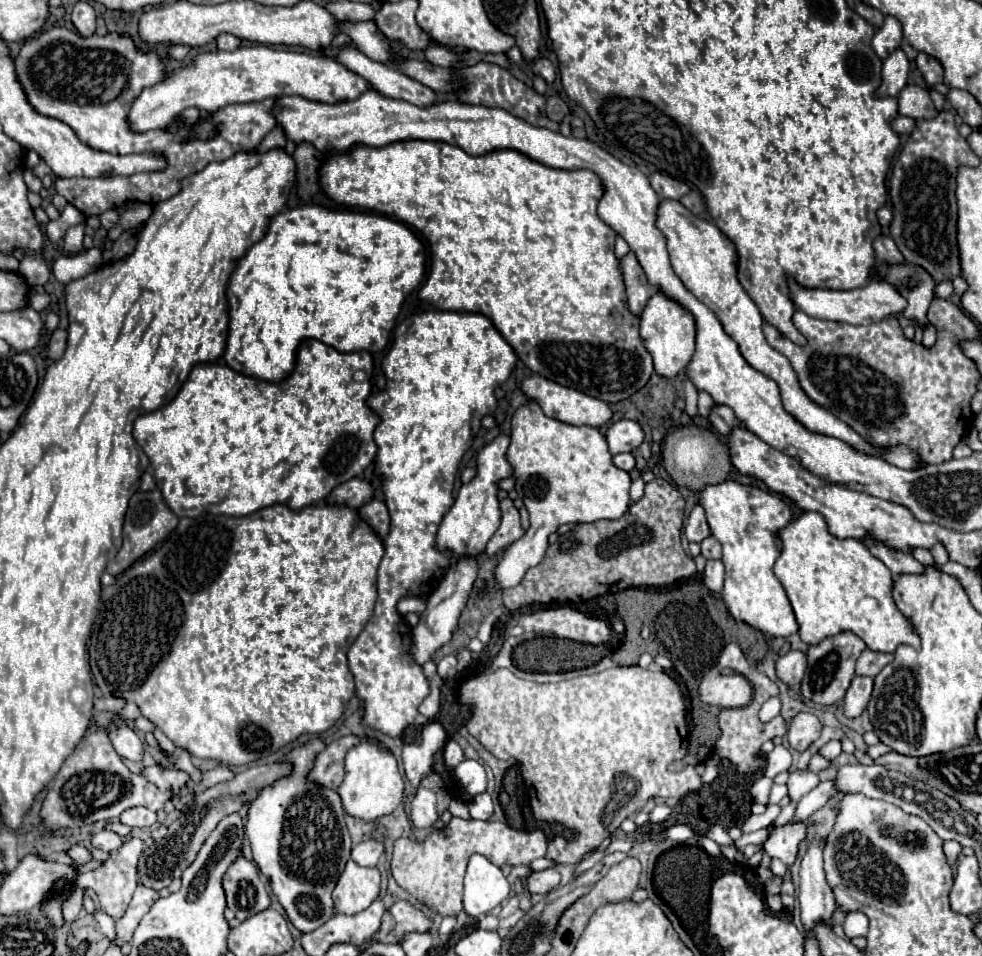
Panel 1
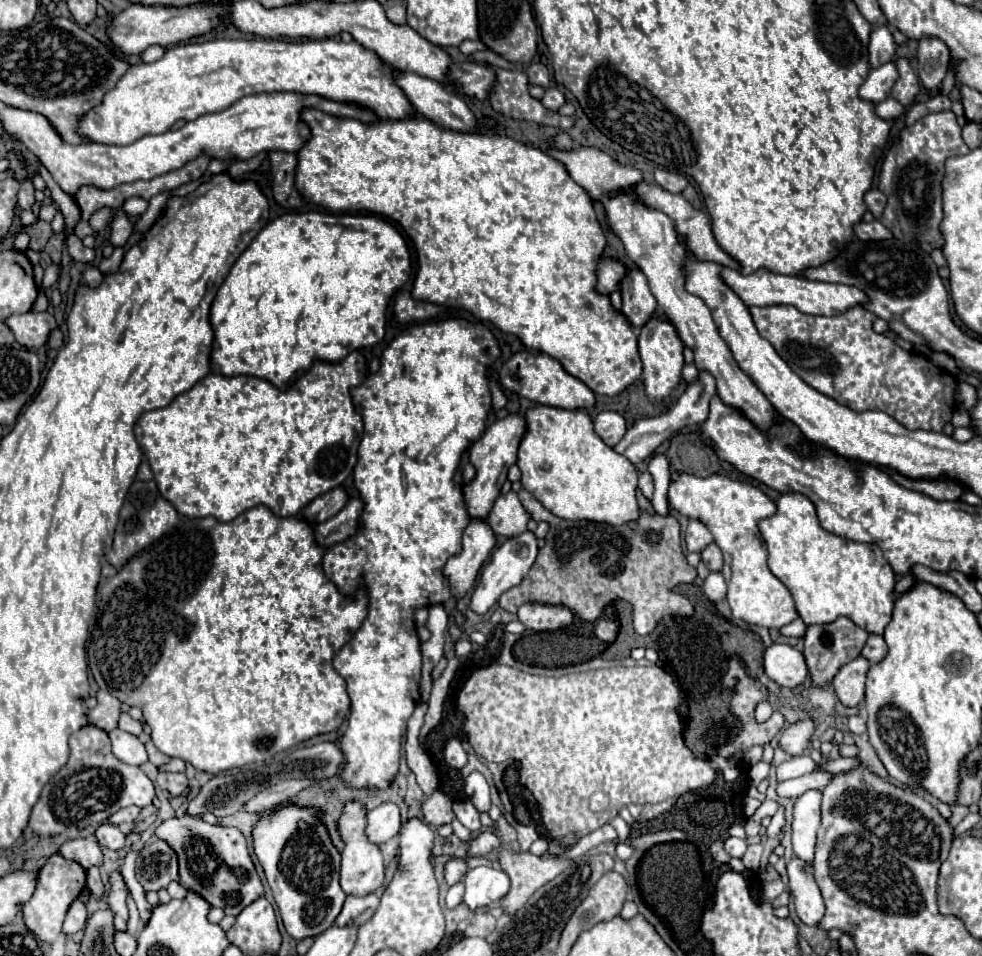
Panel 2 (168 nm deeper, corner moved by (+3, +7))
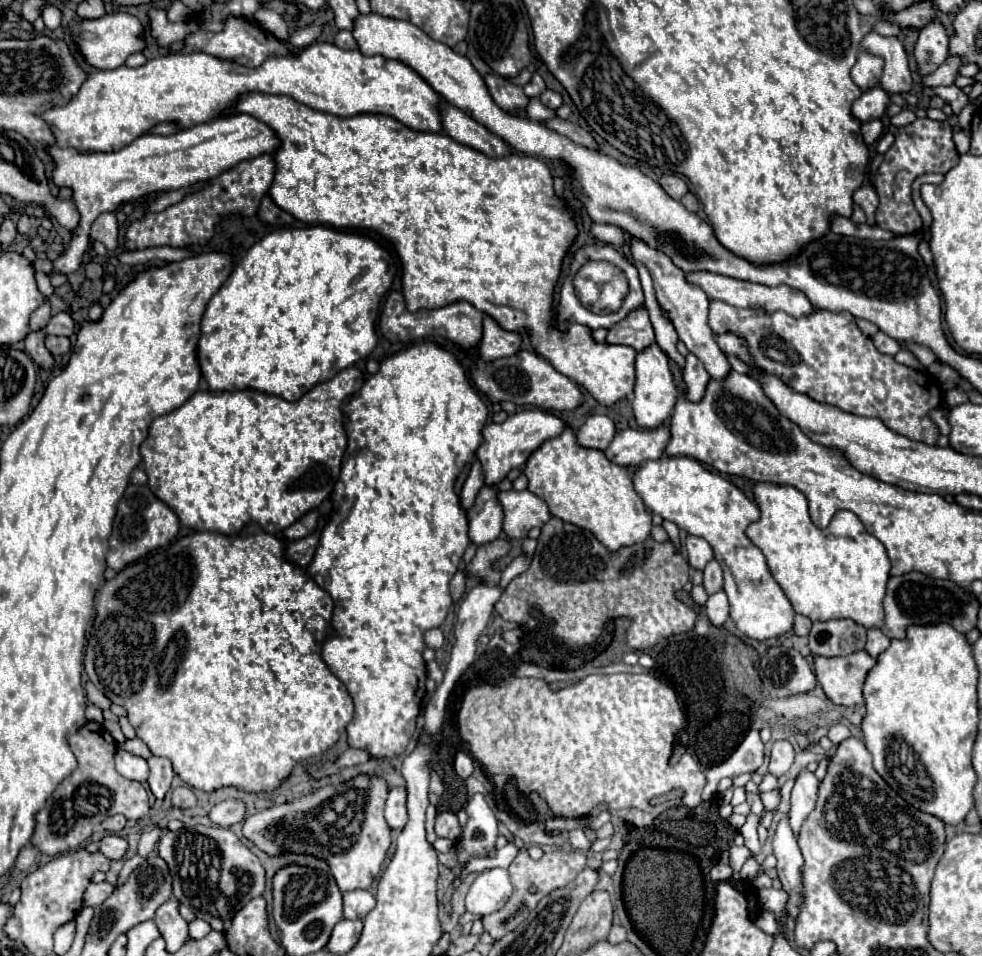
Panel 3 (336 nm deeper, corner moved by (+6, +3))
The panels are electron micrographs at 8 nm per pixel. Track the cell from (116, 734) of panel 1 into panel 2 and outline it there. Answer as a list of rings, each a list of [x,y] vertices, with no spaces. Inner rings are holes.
[[[115,729],[109,733],[109,737],[113,743],[113,755],[119,761],[125,761],[127,765],[143,765],[147,761],[147,751],[135,735]]]

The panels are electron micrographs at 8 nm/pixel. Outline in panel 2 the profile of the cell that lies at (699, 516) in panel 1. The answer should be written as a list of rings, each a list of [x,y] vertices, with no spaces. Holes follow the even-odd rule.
[[[691,519],[689,527],[687,527],[687,533],[685,533],[685,543],[687,543],[689,551],[701,553],[701,549],[705,549],[705,545],[713,543],[713,535],[701,521]]]

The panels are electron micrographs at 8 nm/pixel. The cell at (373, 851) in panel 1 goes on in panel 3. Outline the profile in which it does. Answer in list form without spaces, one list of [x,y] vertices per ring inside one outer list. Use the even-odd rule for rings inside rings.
[[[404,787],[390,789],[384,805],[384,817],[390,829],[402,829],[402,825],[406,823],[406,789]]]

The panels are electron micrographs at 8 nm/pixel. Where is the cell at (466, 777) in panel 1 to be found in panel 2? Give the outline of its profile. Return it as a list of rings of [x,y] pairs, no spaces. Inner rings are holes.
[[[473,771],[465,779],[465,793],[467,793],[467,797],[471,799],[471,803],[475,805],[475,809],[479,813],[489,813],[489,809],[491,809],[489,783],[485,781],[485,777],[479,771]]]

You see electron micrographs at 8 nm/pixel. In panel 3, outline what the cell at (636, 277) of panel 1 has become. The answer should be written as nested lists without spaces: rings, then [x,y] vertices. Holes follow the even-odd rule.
[[[638,307],[630,311],[626,319],[622,319],[612,329],[608,329],[608,337],[606,337],[606,343],[630,345],[636,351],[642,351],[652,341],[654,341],[654,329],[646,307]]]

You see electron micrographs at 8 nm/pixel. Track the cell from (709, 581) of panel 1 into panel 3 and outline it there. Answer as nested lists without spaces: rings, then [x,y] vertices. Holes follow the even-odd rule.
[[[716,591],[716,593],[708,595],[706,613],[714,625],[722,625],[728,619],[728,597],[724,591]]]

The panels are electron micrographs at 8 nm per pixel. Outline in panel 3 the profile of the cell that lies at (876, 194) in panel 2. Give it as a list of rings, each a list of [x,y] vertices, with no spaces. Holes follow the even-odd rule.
[[[872,185],[860,187],[860,189],[854,193],[854,203],[862,207],[862,211],[864,211],[866,217],[868,217],[868,223],[872,225],[872,223],[874,223],[876,209],[878,209],[878,195],[876,195],[876,189],[874,189]]]

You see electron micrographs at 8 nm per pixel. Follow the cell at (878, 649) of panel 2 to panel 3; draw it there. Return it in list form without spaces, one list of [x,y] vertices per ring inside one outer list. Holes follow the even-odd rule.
[[[870,629],[870,631],[868,631],[866,653],[868,653],[870,657],[878,657],[888,645],[890,645],[890,639],[888,639],[880,629]]]

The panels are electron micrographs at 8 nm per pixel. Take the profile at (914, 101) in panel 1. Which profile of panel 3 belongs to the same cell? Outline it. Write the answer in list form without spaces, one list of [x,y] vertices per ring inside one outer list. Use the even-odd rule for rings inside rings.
[[[872,31],[862,39],[862,47],[868,53],[880,55],[884,59],[884,73],[880,77],[882,89],[888,93],[906,93],[912,89],[908,57],[898,37],[882,37]]]

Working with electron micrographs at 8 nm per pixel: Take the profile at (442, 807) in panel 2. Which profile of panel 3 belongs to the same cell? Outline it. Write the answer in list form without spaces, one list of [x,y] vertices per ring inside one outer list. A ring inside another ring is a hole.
[[[442,811],[436,815],[436,823],[434,823],[434,831],[438,837],[446,837],[450,841],[458,841],[462,835],[462,829],[458,825],[458,819],[452,811]]]

